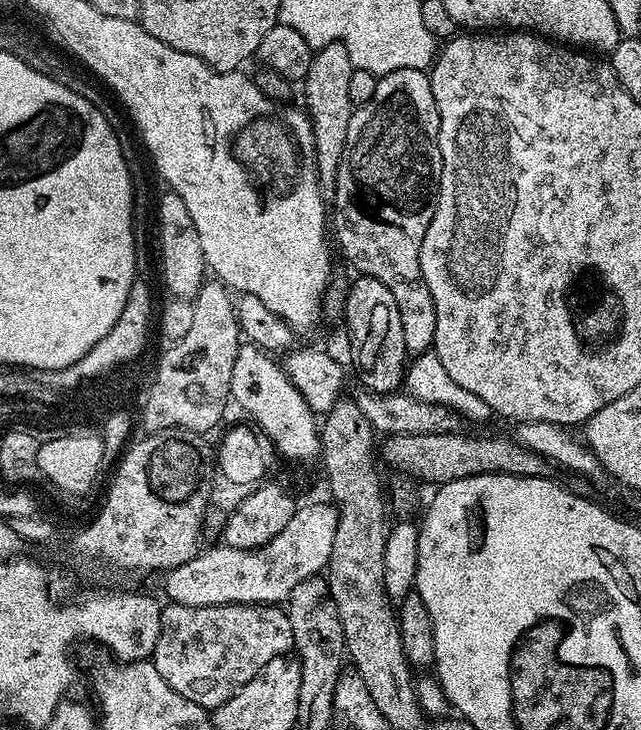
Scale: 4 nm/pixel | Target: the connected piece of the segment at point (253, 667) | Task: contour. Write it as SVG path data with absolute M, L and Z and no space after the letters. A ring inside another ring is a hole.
M168 602L160 609L160 633L150 659L158 674L162 674L182 698L190 698L190 702L198 702L198 706L215 710L230 699L237 688L274 662L274 658L287 657L292 651L290 618L283 607L274 604L215 604L199 608Z

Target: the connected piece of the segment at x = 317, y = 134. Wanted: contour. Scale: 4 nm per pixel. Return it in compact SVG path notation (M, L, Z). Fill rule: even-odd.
M335 40L313 51L310 70L302 81L304 87L302 104L314 130L316 169L320 179L320 190L325 194L335 193L336 175L346 146L346 130L350 130L350 118L354 111L354 105L350 102L352 70L350 54L346 54L346 46L342 46L342 42Z

